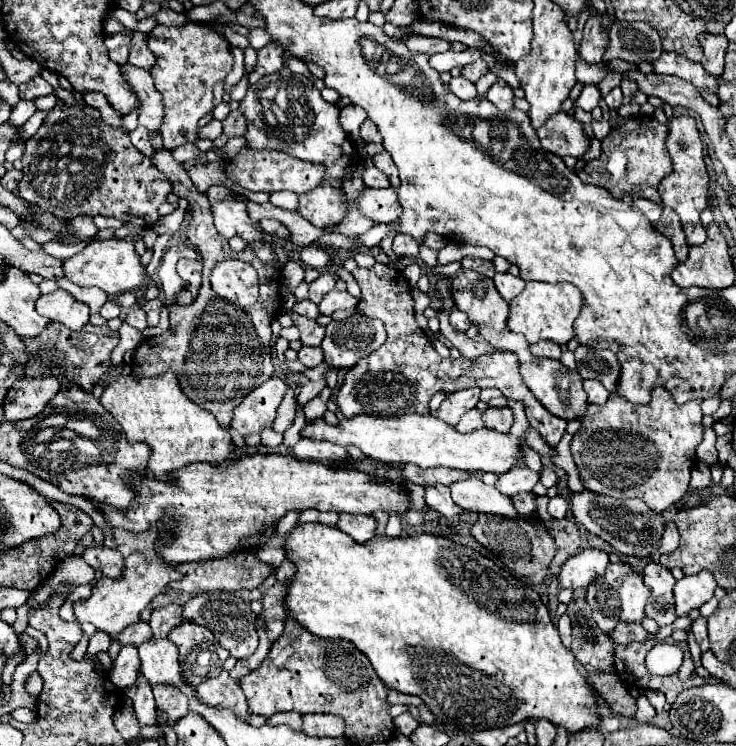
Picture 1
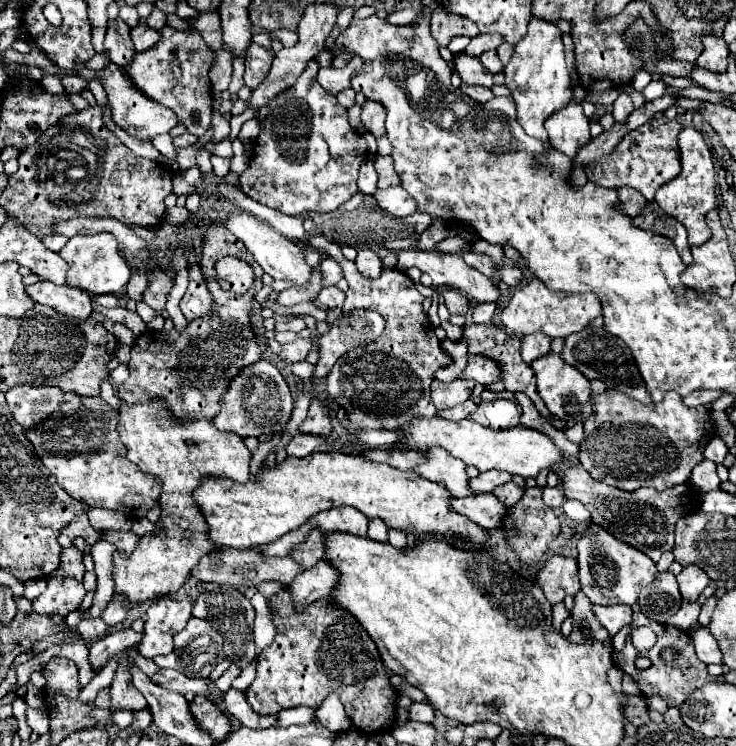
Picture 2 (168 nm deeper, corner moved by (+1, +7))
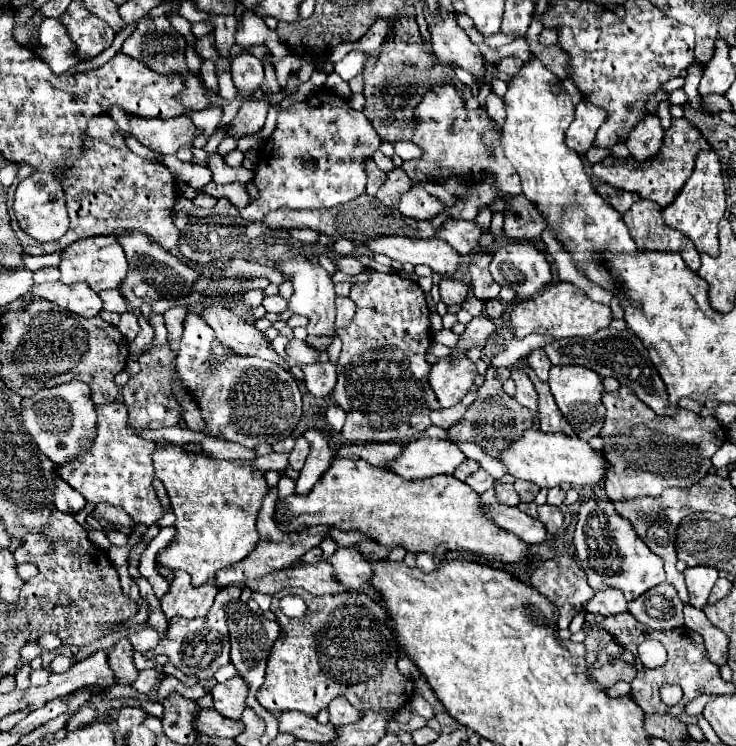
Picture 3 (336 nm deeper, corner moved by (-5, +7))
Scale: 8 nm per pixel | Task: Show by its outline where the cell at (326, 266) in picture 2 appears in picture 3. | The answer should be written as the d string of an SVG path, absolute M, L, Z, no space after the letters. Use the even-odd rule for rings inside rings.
M340 257L338 259L338 269L340 271L344 271L346 275L358 275L358 273L362 273L366 267L362 265L362 261L358 261L358 259L354 259L354 257Z

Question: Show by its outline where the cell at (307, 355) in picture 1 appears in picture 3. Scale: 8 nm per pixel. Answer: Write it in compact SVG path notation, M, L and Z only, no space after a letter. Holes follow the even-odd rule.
M292 339L286 345L286 359L290 363L314 363L318 359L318 353L314 349L310 349L306 341Z

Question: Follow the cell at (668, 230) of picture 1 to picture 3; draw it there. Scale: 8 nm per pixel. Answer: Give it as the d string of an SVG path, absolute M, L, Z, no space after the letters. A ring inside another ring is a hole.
M638 199L624 215L624 223L630 229L630 237L640 251L676 251L682 255L690 271L698 271L700 253L684 233L670 229L660 215L660 205Z

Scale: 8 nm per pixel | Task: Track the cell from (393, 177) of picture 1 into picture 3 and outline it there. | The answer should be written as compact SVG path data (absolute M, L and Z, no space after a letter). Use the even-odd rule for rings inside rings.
M394 169L388 173L386 183L382 185L382 189L376 193L376 199L392 209L398 209L400 197L414 185L414 181L402 171L402 169Z

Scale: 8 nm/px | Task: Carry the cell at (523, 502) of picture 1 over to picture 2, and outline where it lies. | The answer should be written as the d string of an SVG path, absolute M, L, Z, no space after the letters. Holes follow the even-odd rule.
M512 481L500 485L500 487L496 487L496 489L492 491L492 495L494 495L498 501L502 501L506 507L516 505L516 501L522 499L522 493L524 493L524 489L518 487L518 485L512 483Z

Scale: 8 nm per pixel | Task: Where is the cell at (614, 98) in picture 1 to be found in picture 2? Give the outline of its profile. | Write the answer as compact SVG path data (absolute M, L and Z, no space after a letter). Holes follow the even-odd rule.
M620 93L618 99L612 103L612 115L616 121L624 121L632 113L632 109L634 109L634 105L626 93Z

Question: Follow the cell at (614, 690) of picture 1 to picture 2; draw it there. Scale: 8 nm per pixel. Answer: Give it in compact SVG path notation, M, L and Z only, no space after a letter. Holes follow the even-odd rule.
M628 695L628 697L626 697L624 717L626 717L626 721L630 721L630 723L636 725L636 727L650 723L648 711L646 711L646 703L644 703L644 699L642 699L640 695Z

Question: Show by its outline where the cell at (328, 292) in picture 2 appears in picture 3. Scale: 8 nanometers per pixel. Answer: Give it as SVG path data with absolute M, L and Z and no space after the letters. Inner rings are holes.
M336 297L336 307L338 307L338 317L336 317L336 327L346 327L350 325L354 313L356 313L356 307L354 303L348 299L348 297Z

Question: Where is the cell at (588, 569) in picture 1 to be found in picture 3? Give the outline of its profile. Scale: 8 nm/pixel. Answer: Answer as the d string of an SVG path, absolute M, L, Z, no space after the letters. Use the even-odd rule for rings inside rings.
M554 557L544 561L530 575L530 583L558 607L560 629L568 629L570 621L594 595L594 589L586 583L584 569L578 567L572 557Z

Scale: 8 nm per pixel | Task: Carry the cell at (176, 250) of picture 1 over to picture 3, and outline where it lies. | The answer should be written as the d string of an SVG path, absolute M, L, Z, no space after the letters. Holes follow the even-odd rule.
M190 311L184 321L184 335L180 341L176 367L178 367L178 375L180 375L182 383L192 393L194 401L200 407L200 415L206 423L206 435L216 437L216 439L234 441L234 443L240 443L242 447L250 447L250 449L258 447L262 443L274 445L274 443L290 437L302 415L302 395L300 395L296 379L280 365L276 365L272 361L264 361L260 357L238 357L238 355L222 357L216 363L216 367L210 367L208 361L214 355L214 351L212 351L214 343L216 343L214 329L204 319L200 319L194 311Z

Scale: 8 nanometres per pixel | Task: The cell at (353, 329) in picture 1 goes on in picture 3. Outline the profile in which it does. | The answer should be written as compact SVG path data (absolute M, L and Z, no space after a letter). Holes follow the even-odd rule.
M312 363L312 365L300 365L304 371L304 383L306 389L322 399L332 393L336 385L336 365L334 363Z

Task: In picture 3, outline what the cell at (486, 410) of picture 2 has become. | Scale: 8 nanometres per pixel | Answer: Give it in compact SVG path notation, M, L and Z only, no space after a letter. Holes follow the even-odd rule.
M490 367L486 371L486 381L484 385L476 391L476 401L466 409L464 417L448 429L448 441L472 441L472 443L482 443L482 441L516 441L524 429L530 429L534 425L534 415L530 409L522 407L514 397L506 395L502 389L502 383L510 377L508 367Z

